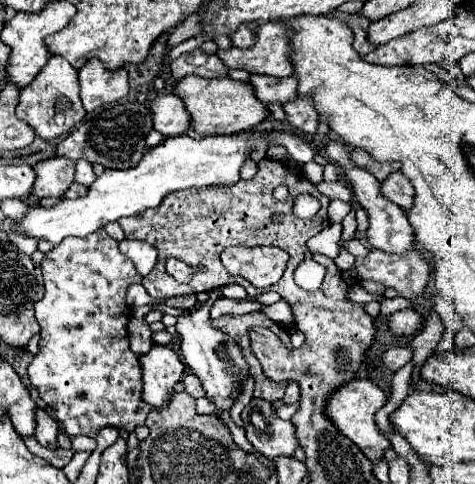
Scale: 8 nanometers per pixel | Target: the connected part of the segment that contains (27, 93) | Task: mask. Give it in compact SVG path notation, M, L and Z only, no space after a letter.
M50 56L46 66L38 72L38 76L26 88L20 90L16 116L26 124L30 124L40 138L44 140L58 138L70 132L86 116L78 90L80 90L78 72L72 68L72 64L62 56Z

